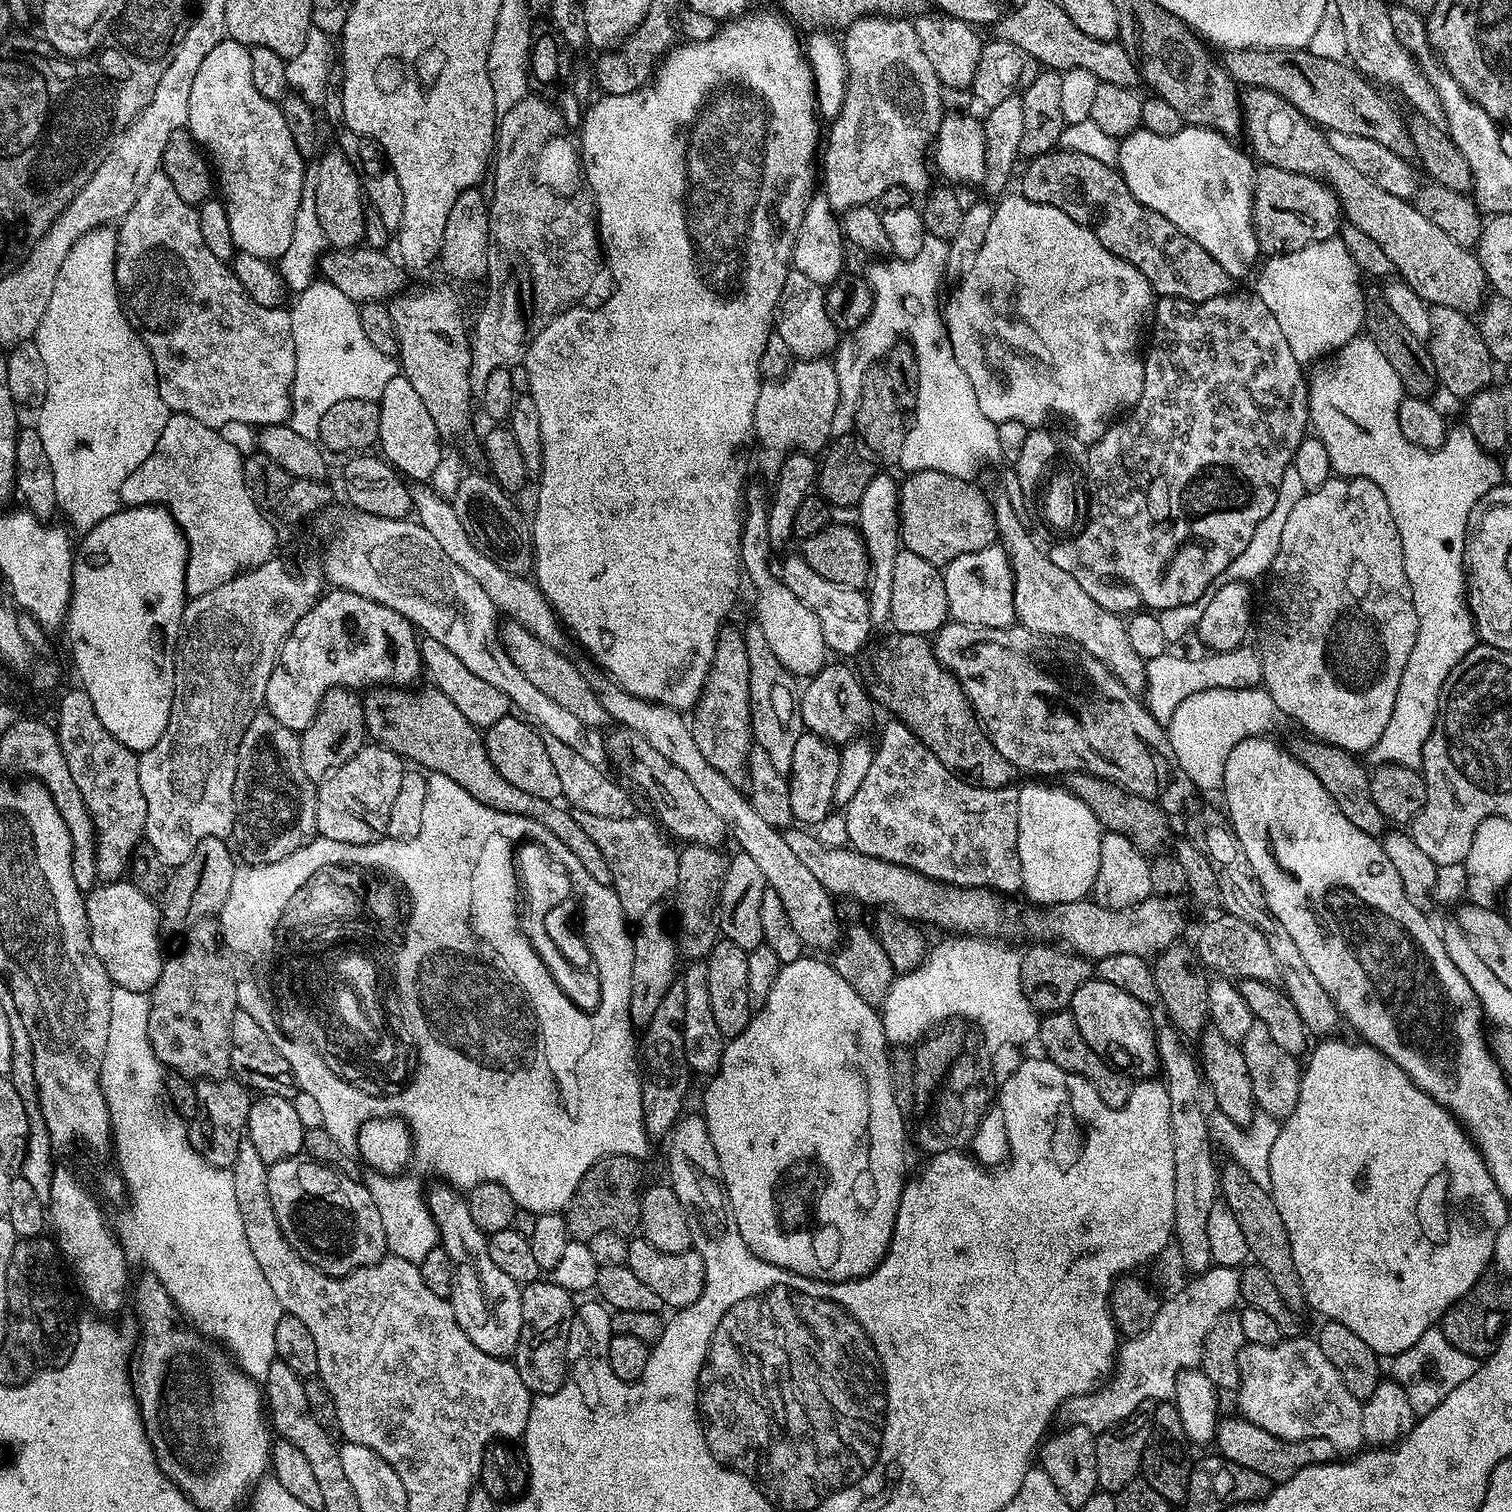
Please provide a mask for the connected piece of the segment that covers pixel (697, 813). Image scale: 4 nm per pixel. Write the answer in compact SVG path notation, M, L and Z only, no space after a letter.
M616 726L613 729L613 732L609 731L606 736L608 760L625 776L623 779L637 793L640 791L648 799L649 806L653 808L651 811L659 823L677 841L705 844L707 848L720 848L724 836L726 840L722 818L718 818L718 814L714 814L714 810L706 806L706 801L702 794L698 794L698 789L690 782L689 776L678 770L678 766L674 766L674 762L670 762L663 754L658 754L658 750L654 750L654 746L650 746L650 742L642 738L642 734L634 734L634 730L623 726Z

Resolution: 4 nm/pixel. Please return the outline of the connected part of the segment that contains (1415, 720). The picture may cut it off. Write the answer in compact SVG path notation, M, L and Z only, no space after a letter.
M1366 334L1355 336L1350 342L1342 345L1335 354L1319 365L1316 373L1311 373L1308 386L1308 419L1314 434L1326 446L1326 454L1330 456L1330 466L1336 476L1347 476L1355 478L1361 476L1370 481L1374 486L1386 494L1386 502L1390 502L1390 514L1394 514L1394 526L1398 526L1398 538L1402 538L1402 554L1404 555L1404 565L1406 566L1406 578L1410 582L1410 594L1414 598L1414 610L1418 614L1418 634L1414 638L1414 650L1410 650L1410 658L1406 658L1406 670L1402 670L1402 682L1398 682L1398 698L1394 698L1394 714L1390 714L1390 722L1386 722L1386 730L1382 730L1382 738L1377 742L1374 749L1374 756L1377 756L1380 762L1391 762L1401 764L1404 767L1419 769L1420 759L1422 758L1422 746L1430 734L1430 730L1436 721L1436 711L1440 709L1440 691L1446 682L1446 674L1454 665L1467 654L1471 648L1476 647L1478 637L1476 634L1476 625L1472 623L1472 616L1468 613L1468 602L1466 599L1466 581L1464 578L1464 535L1468 525L1468 515L1471 507L1474 506L1480 498L1491 490L1494 485L1501 483L1502 464L1495 455L1484 451L1484 448L1470 434L1468 427L1462 422L1457 423L1457 428L1449 427L1444 437L1444 444L1440 448L1431 449L1419 448L1406 438L1402 438L1402 432L1398 430L1398 406L1402 399L1402 389L1398 374L1394 374L1394 366L1386 362L1386 354L1378 350L1378 346Z

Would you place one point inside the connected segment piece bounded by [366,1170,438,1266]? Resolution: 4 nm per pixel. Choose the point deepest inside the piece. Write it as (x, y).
(409, 1234)

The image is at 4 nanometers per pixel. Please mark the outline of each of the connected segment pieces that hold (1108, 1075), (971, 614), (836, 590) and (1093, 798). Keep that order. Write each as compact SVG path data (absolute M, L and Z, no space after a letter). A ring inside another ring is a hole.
M1071 1011L1047 1013L1039 1021L1038 1044L1044 1047L1043 1055L1050 1062L1054 1062L1054 1066L1062 1066L1062 1070L1089 1080L1094 1086L1094 1090L1098 1090L1102 1102L1106 1102L1106 1106L1123 1108L1128 1103L1128 1096L1132 1092L1134 1083L1133 1077L1129 1076L1127 1072L1113 1068L1105 1057L1099 1056L1094 1051L1086 1042L1086 1038L1082 1038L1082 1034L1078 1030L1078 1022L1074 1022Z
M989 543L982 550L963 552L958 558L943 565L944 581L946 582L946 602L948 615L957 624L973 624L983 628L1011 628L1016 620L1016 611L1012 601L1012 561L999 543Z
M800 554L786 557L784 565L778 568L778 575L790 588L791 593L800 598L801 602L817 615L829 653L837 652L840 655L837 657L848 658L844 656L854 655L867 642L868 634L870 630L873 631L874 625L871 620L867 595L861 589L826 582L826 578L822 578L822 574L810 570L810 566Z
M1074 772L1067 777L1066 787L1073 792L1098 818L1101 829L1104 832L1122 834L1122 838L1130 838L1135 848L1145 854L1160 854L1165 851L1168 844L1168 820L1169 813L1165 812L1159 804L1142 798L1122 786L1118 786L1109 780L1103 780L1092 776L1088 772Z

